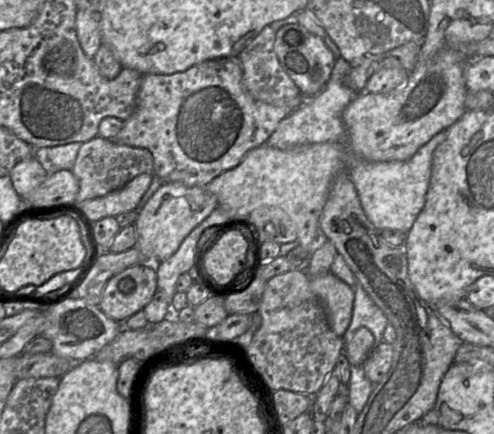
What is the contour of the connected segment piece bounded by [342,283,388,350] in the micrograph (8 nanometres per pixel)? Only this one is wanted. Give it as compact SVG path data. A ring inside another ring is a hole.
M359 283L353 287L353 290L355 296L352 318L349 327L342 337L344 350L356 330L361 327L369 329L374 336L375 346L377 346L383 341L383 333L388 324L388 319Z

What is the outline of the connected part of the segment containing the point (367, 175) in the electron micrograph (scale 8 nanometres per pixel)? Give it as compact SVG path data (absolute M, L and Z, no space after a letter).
M446 130L437 133L407 161L368 162L350 155L347 171L366 217L378 230L409 232L425 205L434 150L445 138Z

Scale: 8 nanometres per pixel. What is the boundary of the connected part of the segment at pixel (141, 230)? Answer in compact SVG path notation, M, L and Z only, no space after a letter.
M163 183L146 205L138 211L134 223L137 231L136 247L146 261L159 263L172 256L188 234L203 222L218 206L218 199L205 187L188 187L181 183Z

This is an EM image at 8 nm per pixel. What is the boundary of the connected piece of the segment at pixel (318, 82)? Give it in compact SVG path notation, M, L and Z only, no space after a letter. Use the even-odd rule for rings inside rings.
M300 24L285 25L276 31L274 51L281 67L299 88L304 101L306 98L315 97L323 90L336 61L323 39L310 33Z

